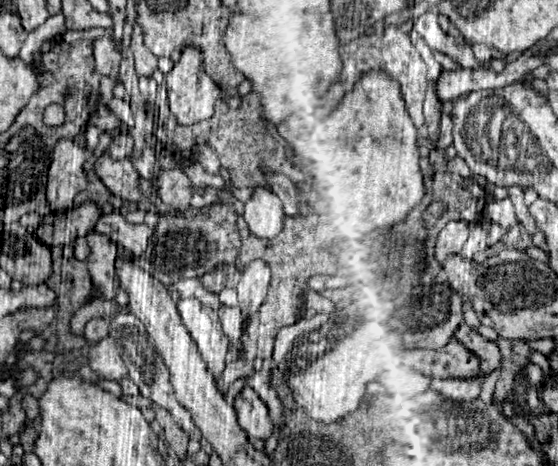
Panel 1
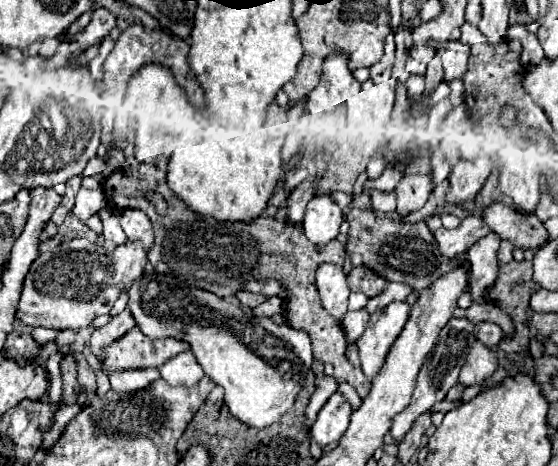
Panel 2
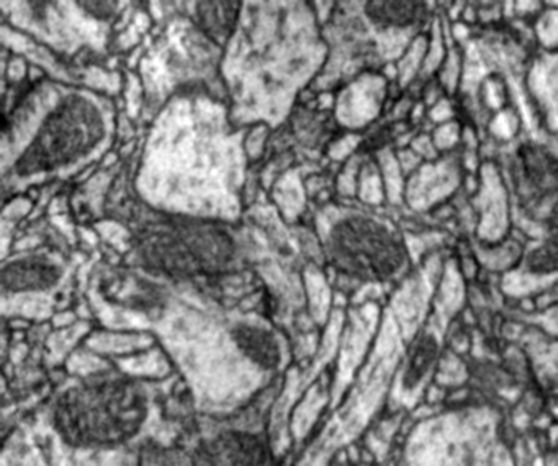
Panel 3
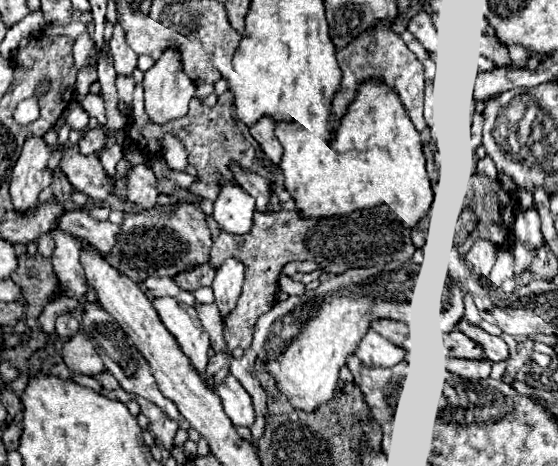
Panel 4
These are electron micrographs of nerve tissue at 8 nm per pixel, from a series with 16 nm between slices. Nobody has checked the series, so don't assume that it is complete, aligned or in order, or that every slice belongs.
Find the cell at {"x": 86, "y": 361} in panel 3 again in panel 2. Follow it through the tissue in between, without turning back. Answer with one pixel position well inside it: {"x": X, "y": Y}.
{"x": 128, "y": 381}

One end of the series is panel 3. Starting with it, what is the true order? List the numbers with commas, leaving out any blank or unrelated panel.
3, 4, 1, 2

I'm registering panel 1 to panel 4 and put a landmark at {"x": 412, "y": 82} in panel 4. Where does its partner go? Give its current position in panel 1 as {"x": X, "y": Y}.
{"x": 415, "y": 80}

